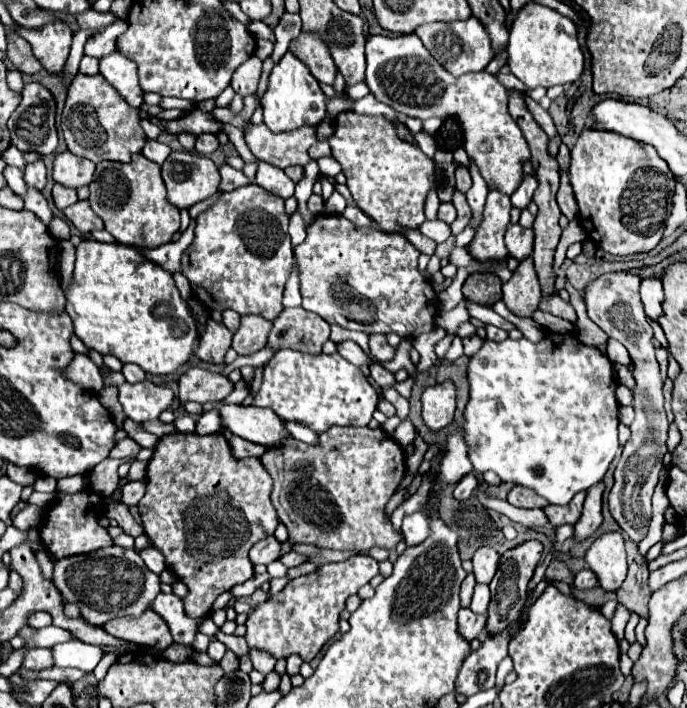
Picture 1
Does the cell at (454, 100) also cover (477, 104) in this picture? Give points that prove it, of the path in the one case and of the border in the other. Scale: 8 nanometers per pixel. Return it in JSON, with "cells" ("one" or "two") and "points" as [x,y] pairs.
{"cells":"one","points":[[452,103]]}

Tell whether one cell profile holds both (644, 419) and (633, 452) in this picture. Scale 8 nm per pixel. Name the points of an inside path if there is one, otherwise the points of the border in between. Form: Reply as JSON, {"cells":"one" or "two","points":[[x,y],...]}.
{"cells":"one","points":[[640,436]]}

